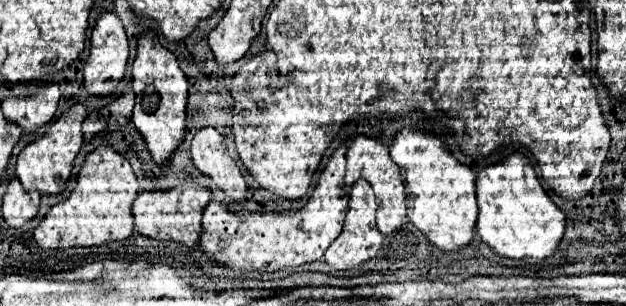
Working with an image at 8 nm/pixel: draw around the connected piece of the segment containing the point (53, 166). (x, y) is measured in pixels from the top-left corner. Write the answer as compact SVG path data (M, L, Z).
M76 103L66 111L56 123L52 123L50 133L42 139L26 145L16 161L16 177L20 179L22 187L26 191L38 191L42 195L60 195L64 191L64 183L72 175L74 159L82 147L82 123L88 115L86 107L82 103Z

